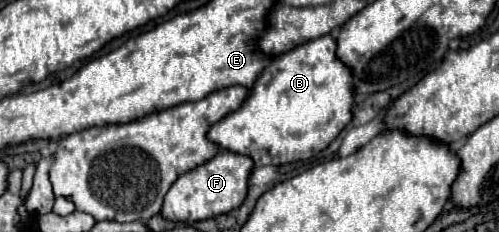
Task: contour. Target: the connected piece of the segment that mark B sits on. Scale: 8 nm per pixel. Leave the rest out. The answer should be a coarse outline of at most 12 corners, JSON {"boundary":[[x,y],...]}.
{"boundary":[[332,34],[276,56],[208,138],[256,168],[312,158],[352,120]]}

